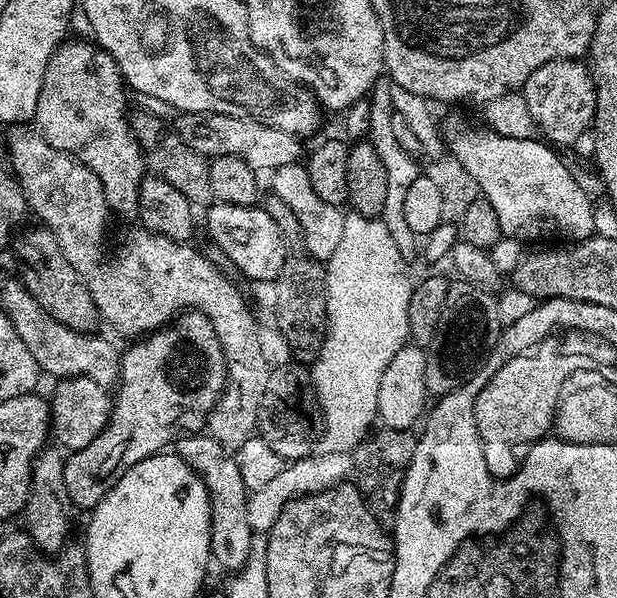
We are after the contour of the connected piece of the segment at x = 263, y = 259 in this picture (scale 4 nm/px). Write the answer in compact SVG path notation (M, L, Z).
M212 203L207 206L208 233L211 244L222 251L225 262L233 265L244 277L252 281L275 281L278 271L282 271L284 248L282 235L274 227L274 219L262 207L256 205L221 205Z

